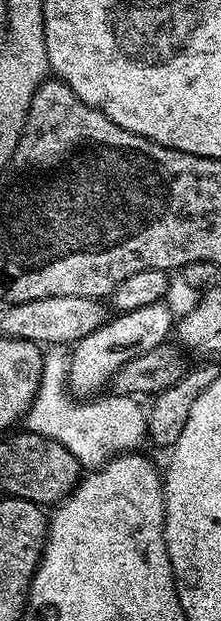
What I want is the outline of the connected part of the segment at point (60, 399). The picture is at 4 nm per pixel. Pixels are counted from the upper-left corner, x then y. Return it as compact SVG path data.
M51 347L43 354L43 370L41 371L41 383L33 403L29 407L25 418L26 432L45 435L45 439L53 439L65 447L65 451L73 451L73 455L79 460L80 466L84 470L94 471L107 464L112 457L120 453L130 453L142 450L147 436L147 415L148 410L143 409L115 409L108 411L103 405L87 405L91 403L81 403L80 398L71 392L67 380L71 370L71 355L66 348Z

